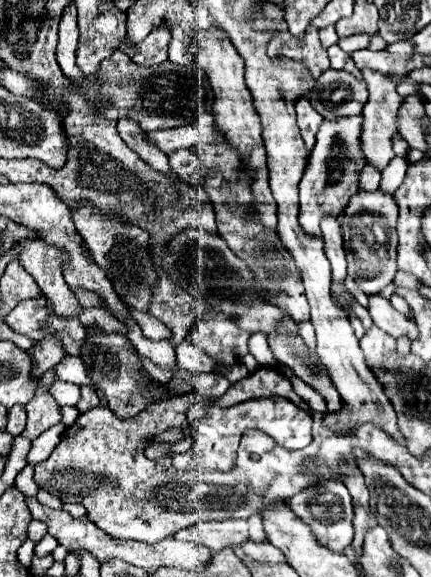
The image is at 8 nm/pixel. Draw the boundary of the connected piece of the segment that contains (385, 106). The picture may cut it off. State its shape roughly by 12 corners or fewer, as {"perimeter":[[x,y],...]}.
{"perimeter":[[361,69],[369,87],[361,147],[367,163],[387,167],[395,157],[397,83]]}

